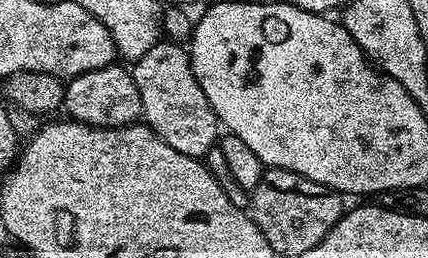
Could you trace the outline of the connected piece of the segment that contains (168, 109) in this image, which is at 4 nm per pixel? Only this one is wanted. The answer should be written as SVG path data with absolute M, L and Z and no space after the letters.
M160 42L139 57L132 65L131 71L135 78L135 86L139 90L143 123L155 134L159 134L159 138L163 138L167 146L179 150L179 154L204 158L218 143L219 121L211 102L207 102L207 94L203 94L203 86L199 86L199 78L195 78L188 51L182 45L180 48L177 44Z

